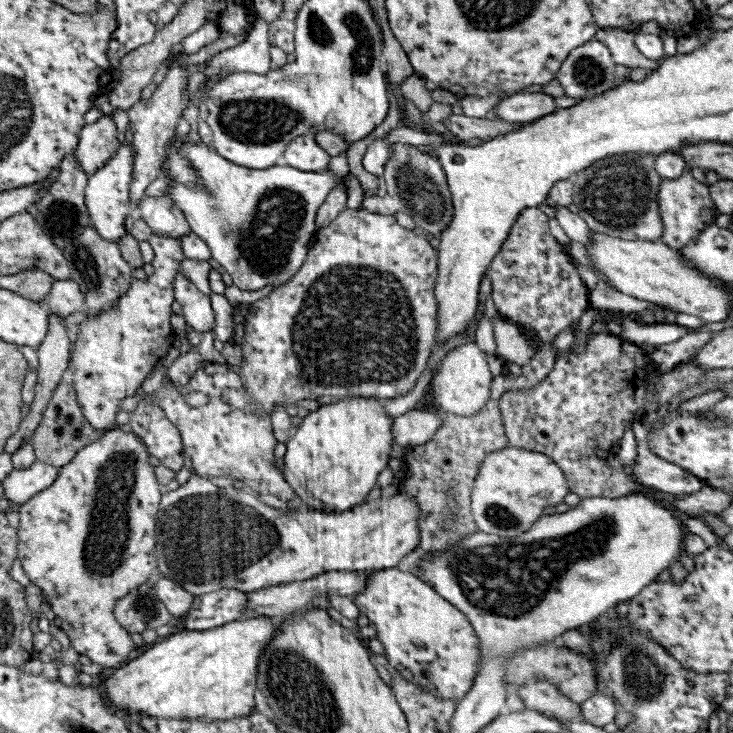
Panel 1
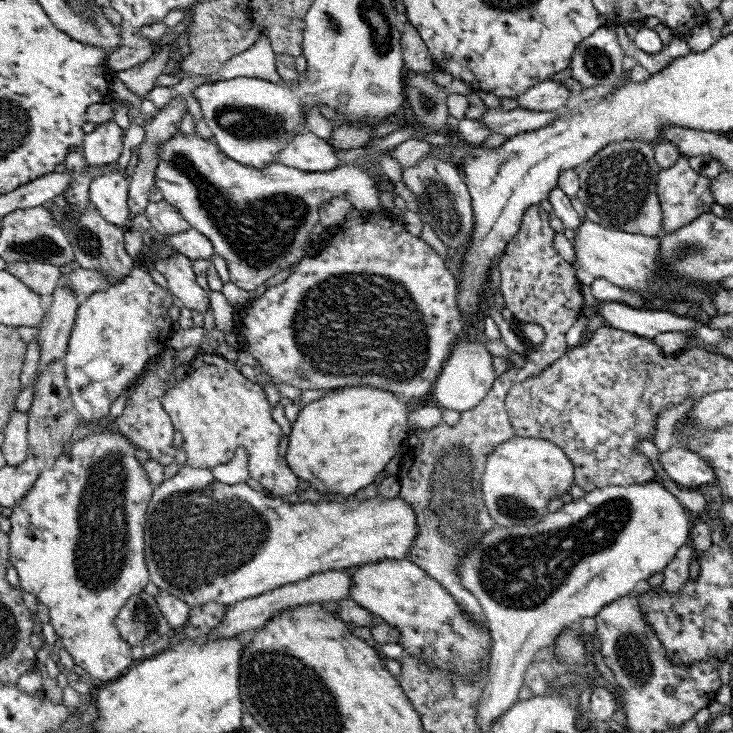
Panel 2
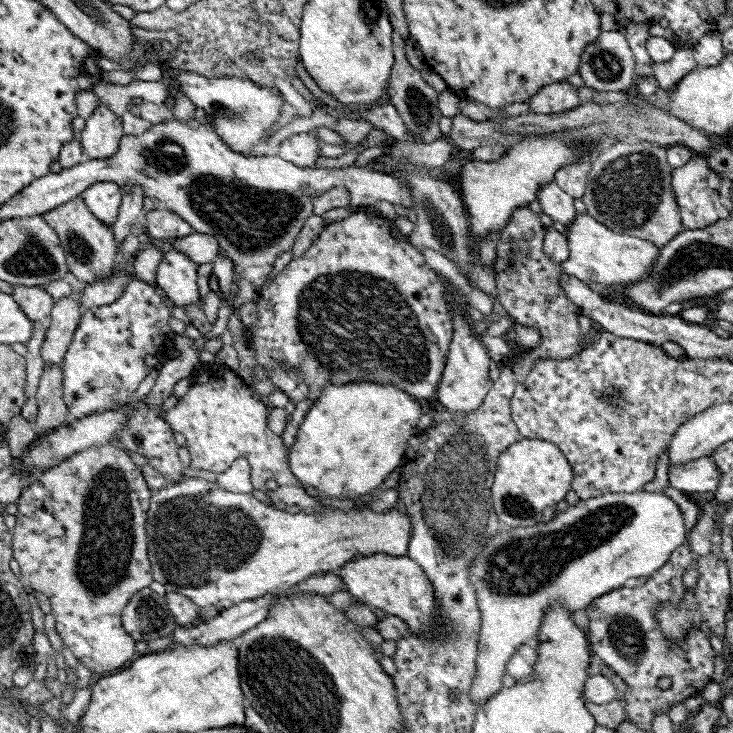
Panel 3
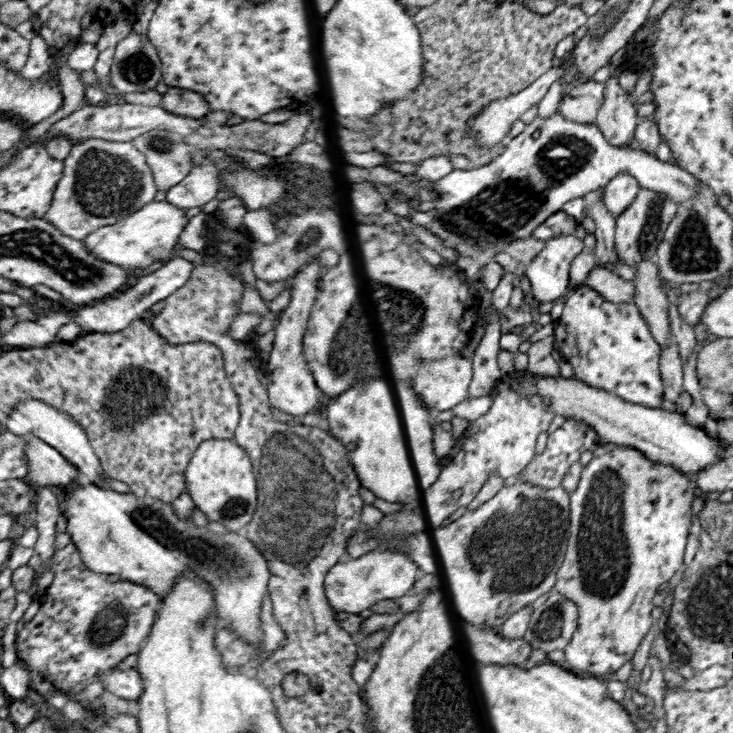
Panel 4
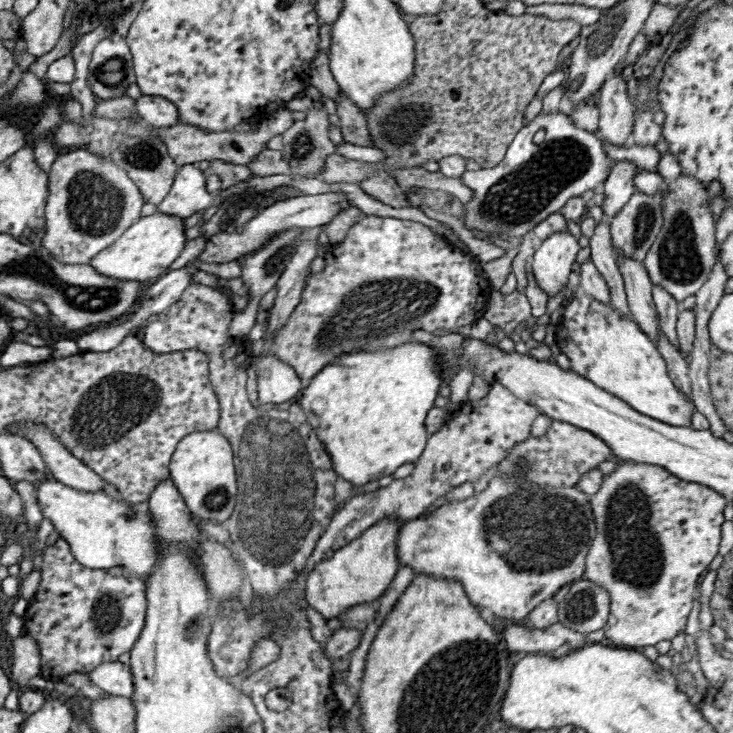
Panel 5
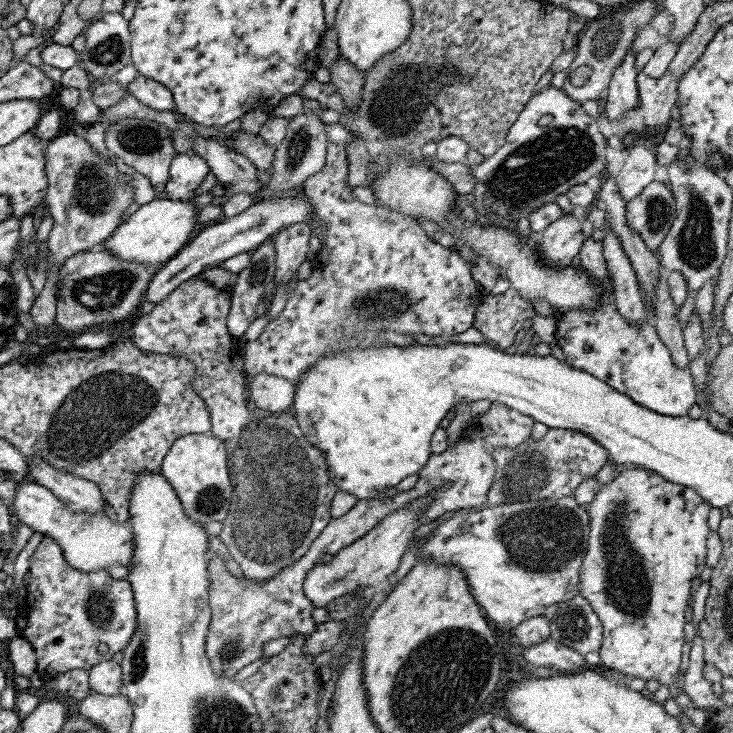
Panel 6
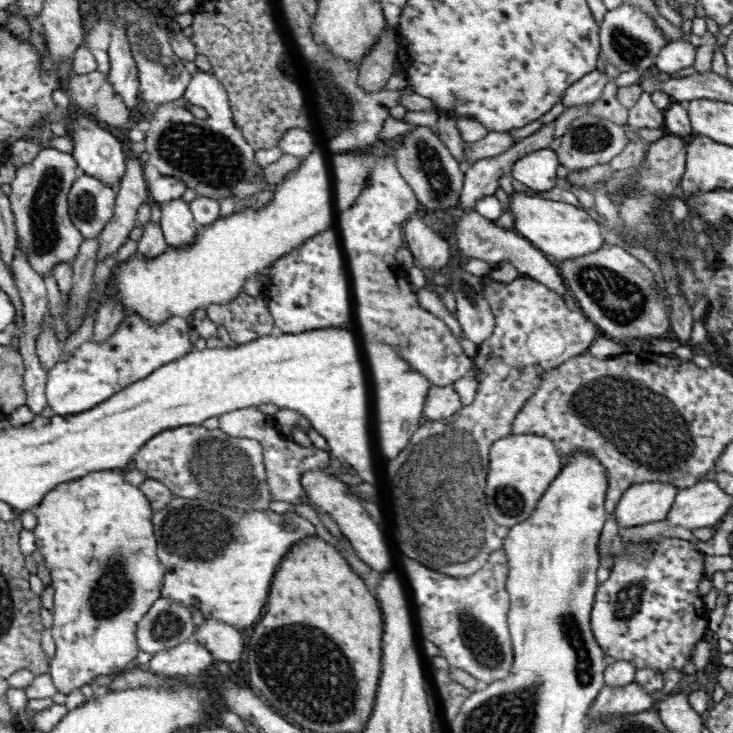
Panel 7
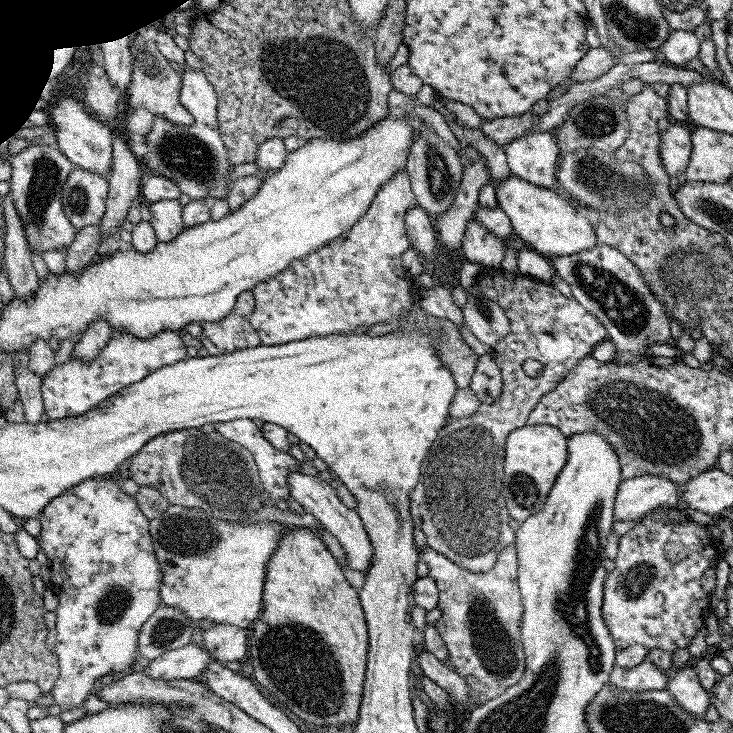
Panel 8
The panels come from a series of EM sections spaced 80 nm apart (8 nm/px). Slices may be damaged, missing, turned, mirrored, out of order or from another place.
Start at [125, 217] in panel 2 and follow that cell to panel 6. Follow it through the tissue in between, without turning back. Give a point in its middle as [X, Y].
[638, 169]

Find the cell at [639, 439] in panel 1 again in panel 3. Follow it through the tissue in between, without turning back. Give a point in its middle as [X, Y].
[701, 475]

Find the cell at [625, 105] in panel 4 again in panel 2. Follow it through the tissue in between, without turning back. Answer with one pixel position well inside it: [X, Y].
[104, 145]

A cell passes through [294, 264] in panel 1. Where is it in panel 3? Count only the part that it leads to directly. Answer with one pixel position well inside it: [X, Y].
[256, 206]

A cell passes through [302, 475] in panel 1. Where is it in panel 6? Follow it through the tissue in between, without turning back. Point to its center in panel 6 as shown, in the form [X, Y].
[370, 410]

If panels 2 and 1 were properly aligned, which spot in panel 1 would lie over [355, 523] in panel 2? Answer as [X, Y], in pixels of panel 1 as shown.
[355, 532]

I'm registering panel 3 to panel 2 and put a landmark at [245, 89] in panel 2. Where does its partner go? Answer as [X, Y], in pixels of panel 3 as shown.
[241, 84]

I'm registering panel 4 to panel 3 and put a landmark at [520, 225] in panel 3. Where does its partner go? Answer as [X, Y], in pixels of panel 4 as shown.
[227, 217]

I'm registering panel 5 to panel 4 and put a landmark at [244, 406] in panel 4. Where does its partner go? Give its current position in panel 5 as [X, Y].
[229, 400]

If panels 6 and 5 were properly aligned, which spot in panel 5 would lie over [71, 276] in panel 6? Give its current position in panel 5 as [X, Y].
[70, 287]

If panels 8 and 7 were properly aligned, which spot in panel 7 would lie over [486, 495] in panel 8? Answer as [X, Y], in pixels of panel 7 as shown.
[465, 502]

